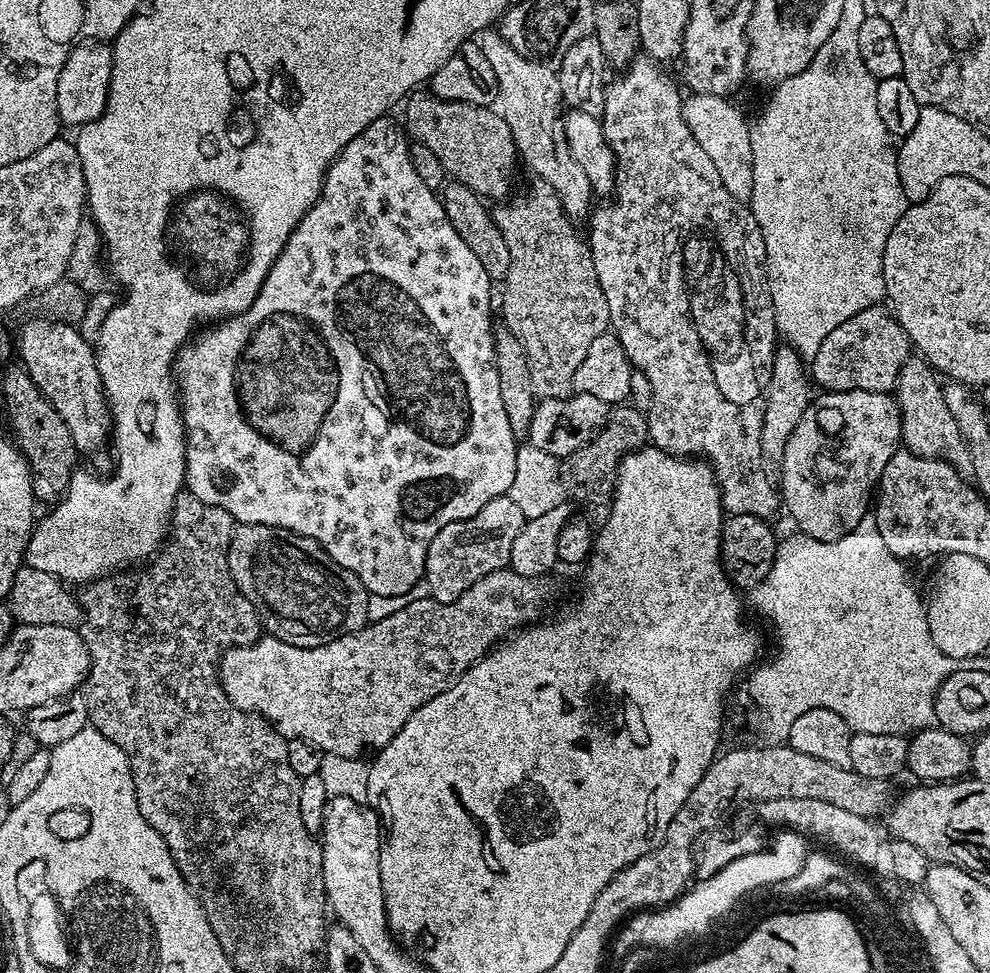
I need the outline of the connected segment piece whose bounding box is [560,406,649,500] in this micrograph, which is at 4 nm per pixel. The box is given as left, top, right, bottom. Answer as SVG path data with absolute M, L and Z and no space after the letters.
M616 406L608 413L604 429L586 446L560 460L560 481L565 493L576 500L596 500L600 492L611 493L620 459L649 443L648 418L643 411L631 406Z

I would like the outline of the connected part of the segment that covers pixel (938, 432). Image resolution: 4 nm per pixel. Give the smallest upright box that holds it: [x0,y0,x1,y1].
[894,358,969,470]

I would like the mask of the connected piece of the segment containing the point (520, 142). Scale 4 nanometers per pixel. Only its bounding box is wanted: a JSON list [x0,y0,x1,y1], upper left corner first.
[474,27,594,222]

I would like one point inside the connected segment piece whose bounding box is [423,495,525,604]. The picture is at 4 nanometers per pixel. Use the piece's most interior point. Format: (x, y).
(463, 553)

